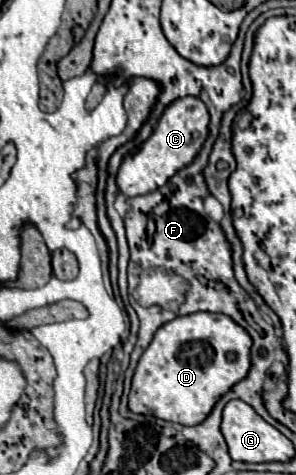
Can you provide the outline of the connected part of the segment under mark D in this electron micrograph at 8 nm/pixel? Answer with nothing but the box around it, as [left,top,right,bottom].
[129,313,251,425]

